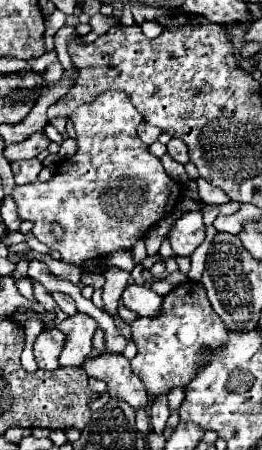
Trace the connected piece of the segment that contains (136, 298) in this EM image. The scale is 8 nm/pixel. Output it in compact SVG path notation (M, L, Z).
M131 284L125 288L123 294L123 304L137 312L139 316L157 316L161 312L161 302L163 298L159 294L155 294L151 288L147 286L139 286L139 284Z

